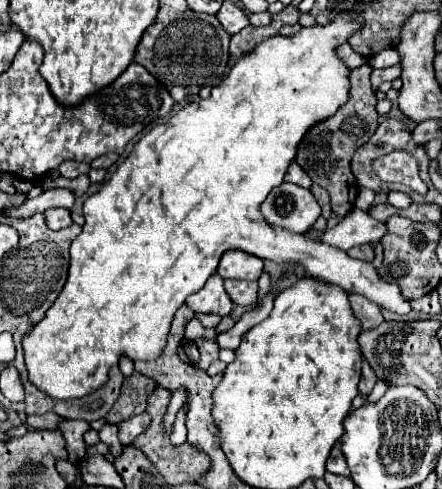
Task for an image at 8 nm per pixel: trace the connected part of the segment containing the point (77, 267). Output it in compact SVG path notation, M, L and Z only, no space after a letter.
M331 19L327 25L311 25L311 27L301 27L295 35L273 35L269 39L265 39L263 43L259 43L255 49L243 53L243 57L237 59L237 63L233 65L233 69L223 77L223 81L219 85L215 85L211 89L211 95L209 99L199 99L199 101L191 101L187 103L183 109L179 109L167 123L163 125L157 125L153 127L147 135L143 135L131 149L129 157L115 169L115 173L103 181L101 189L97 193L93 193L91 197L85 199L83 203L83 215L85 215L85 225L83 225L83 231L81 235L71 243L71 265L69 265L69 277L67 277L67 283L61 291L61 295L57 297L55 305L47 311L45 319L39 321L23 339L23 347L25 347L25 363L27 363L27 371L29 371L29 381L45 391L49 397L53 399L77 399L77 397L85 397L89 393L93 393L95 389L99 389L105 381L107 381L107 373L111 369L111 365L117 365L119 363L119 357L121 355L127 355L131 357L133 361L139 361L139 359L157 359L167 343L167 333L169 333L169 327L171 327L171 321L173 321L173 315L175 311L185 303L185 299L199 291L205 281L217 271L217 265L219 265L219 259L225 251L229 249L241 249L245 253L251 253L259 259L269 259L273 263L301 263L301 267L315 279L321 279L321 281L327 281L327 283L333 283L333 285L339 285L341 289L345 291L355 291L355 293L361 293L365 295L369 301L393 311L393 313L399 313L399 315L405 315L411 311L411 305L409 301L401 295L401 289L395 285L395 283L387 283L383 281L377 273L375 273L375 267L367 261L359 261L359 259L351 259L345 251L341 249L335 249L331 245L325 245L325 243L319 243L319 241L313 241L309 239L307 235L295 235L295 233L287 233L285 229L279 229L279 227L273 227L269 225L259 207L261 203L267 199L267 195L271 193L273 187L277 187L279 183L283 183L283 175L287 171L287 167L291 165L291 161L295 159L295 153L297 153L297 147L299 147L299 141L305 137L307 129L311 129L311 125L317 125L319 121L327 121L327 117L331 117L331 113L335 113L339 107L343 107L347 103L347 97L349 97L349 67L343 63L343 59L337 55L337 47L345 41L349 41L349 37L353 37L359 29L363 29L363 19Z

